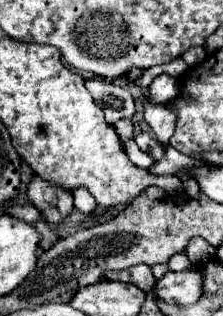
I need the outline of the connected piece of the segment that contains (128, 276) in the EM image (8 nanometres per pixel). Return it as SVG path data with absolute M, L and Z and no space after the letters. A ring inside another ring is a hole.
M144 264L128 268L128 270L122 270L122 272L108 272L108 274L104 274L104 278L106 280L130 282L134 286L140 286L140 290L144 290L144 292L148 292L154 286L154 276L152 276L150 268L144 266Z

